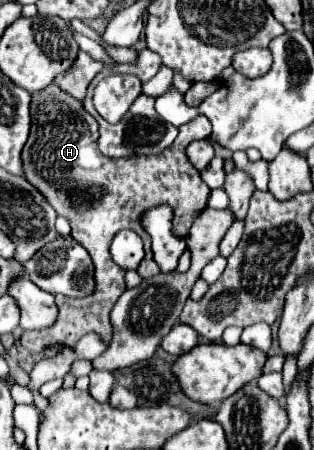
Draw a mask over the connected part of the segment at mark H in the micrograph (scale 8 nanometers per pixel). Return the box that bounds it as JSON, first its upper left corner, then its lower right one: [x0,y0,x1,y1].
[21,85,211,353]

